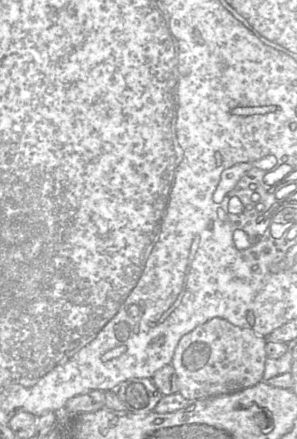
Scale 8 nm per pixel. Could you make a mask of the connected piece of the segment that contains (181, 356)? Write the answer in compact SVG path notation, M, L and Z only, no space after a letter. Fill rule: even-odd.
M213 318L197 326L180 339L172 359L172 366L177 373L179 393L189 401L195 401L232 394L264 381L265 362L268 358L267 341L268 337L259 336L252 330L235 326L222 318Z

